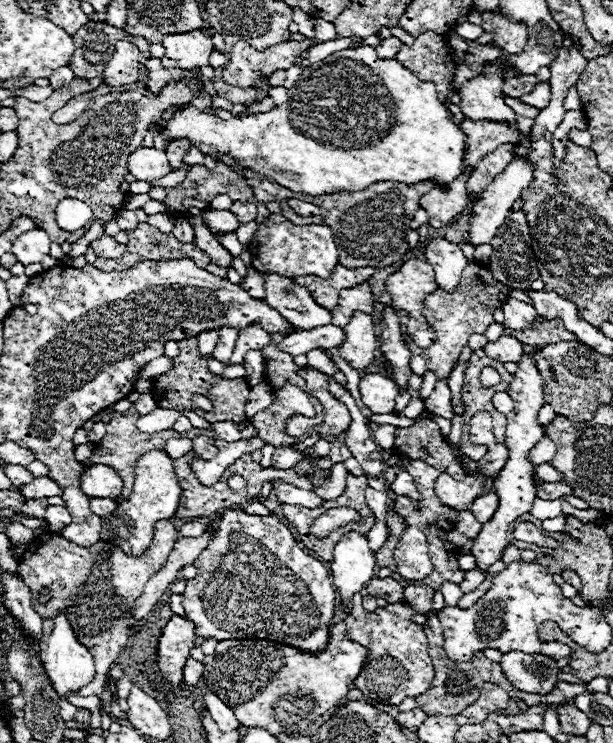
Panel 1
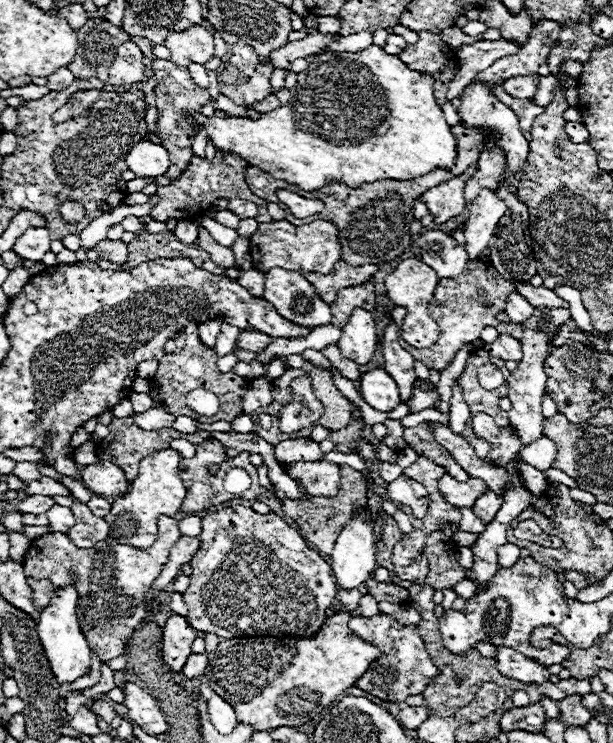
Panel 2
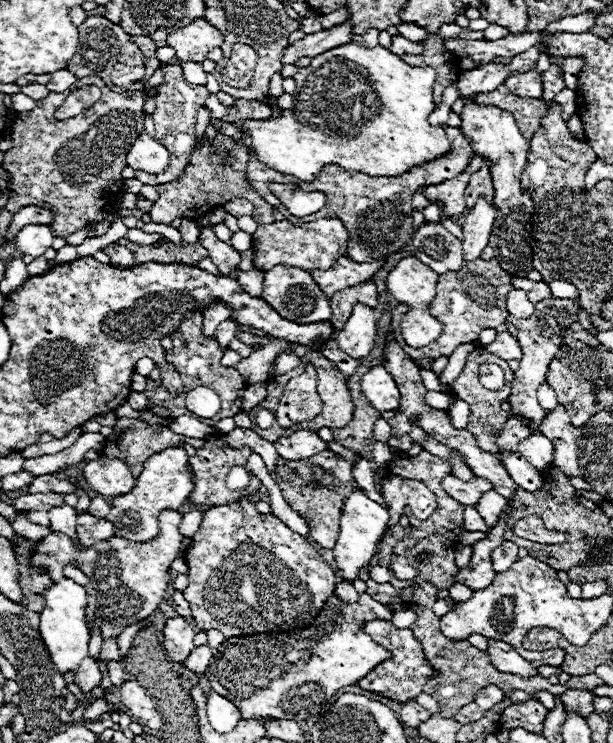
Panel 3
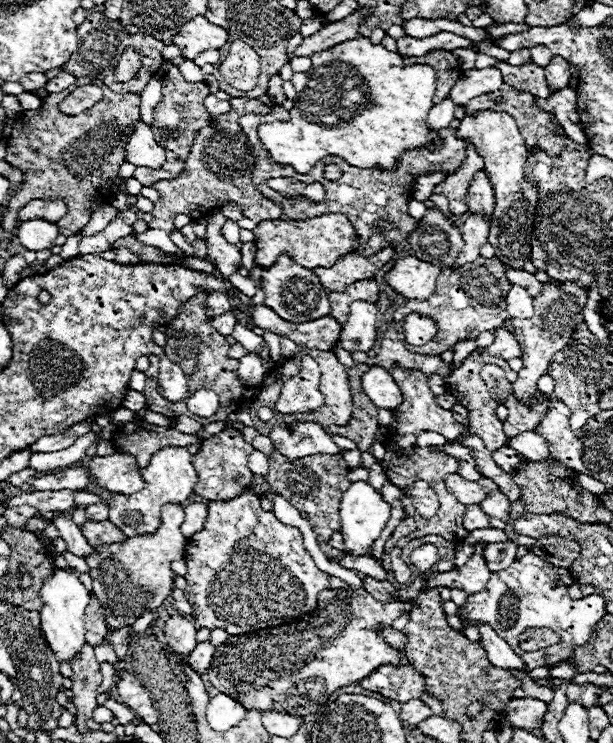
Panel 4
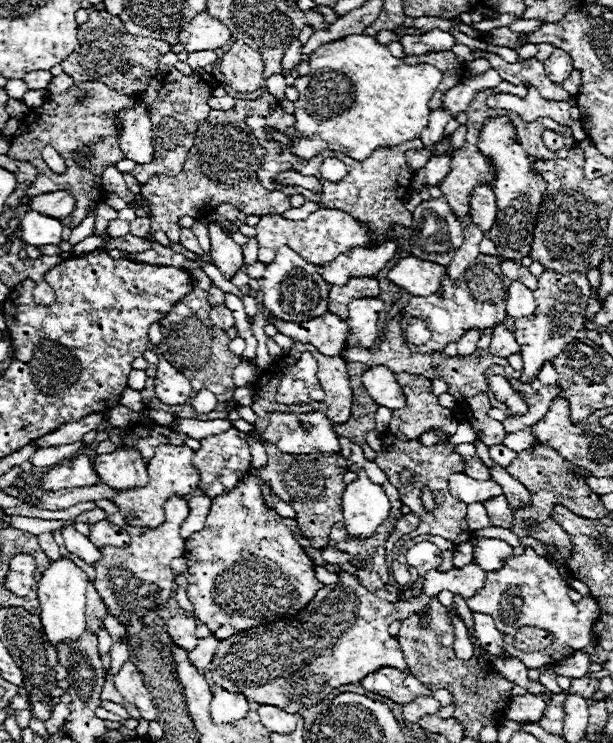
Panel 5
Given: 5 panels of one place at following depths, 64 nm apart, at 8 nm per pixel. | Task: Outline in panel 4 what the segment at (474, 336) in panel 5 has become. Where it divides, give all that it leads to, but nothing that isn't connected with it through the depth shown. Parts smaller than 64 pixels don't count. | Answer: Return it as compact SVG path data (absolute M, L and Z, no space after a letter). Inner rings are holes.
M462 340L454 346L454 358L452 358L452 368L458 368L472 352L476 350L476 342L474 340Z

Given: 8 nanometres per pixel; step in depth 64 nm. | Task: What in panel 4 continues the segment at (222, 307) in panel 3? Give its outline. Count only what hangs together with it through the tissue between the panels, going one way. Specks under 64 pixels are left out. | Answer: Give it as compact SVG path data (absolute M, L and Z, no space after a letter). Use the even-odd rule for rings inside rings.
M218 292L210 294L206 302L208 302L208 320L210 320L210 322L212 322L216 316L220 316L222 312L230 312L232 306L234 306L234 302L232 302L230 298L226 298L224 294L218 294Z

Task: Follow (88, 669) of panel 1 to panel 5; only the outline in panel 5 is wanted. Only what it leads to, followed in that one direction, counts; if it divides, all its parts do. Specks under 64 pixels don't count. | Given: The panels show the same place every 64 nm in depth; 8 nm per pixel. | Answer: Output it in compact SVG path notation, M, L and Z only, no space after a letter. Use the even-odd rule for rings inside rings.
M66 558L52 562L50 568L44 570L44 574L38 582L38 600L42 604L40 620L42 620L42 628L46 632L46 638L50 640L50 644L54 644L54 648L64 640L76 642L84 634L84 626L86 626L86 622L84 622L86 582L88 582L86 574Z

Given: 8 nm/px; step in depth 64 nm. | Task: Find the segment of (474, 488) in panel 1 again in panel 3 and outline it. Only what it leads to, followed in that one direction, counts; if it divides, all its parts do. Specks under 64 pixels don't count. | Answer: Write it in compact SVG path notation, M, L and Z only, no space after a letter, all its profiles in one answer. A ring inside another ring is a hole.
M444 476L442 490L446 490L448 496L454 496L454 500L458 500L458 504L470 506L470 504L476 504L484 492L492 490L492 484L484 478L474 478L468 482L462 482L456 476Z

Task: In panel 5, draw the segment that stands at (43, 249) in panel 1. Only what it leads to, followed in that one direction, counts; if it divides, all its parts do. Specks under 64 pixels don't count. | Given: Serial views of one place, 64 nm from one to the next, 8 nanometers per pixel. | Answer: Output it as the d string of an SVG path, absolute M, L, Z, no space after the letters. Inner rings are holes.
M26 212L22 222L22 242L28 246L46 246L46 244L60 244L62 236L62 224L56 218L40 216L36 212Z

